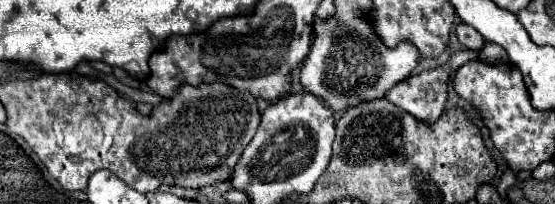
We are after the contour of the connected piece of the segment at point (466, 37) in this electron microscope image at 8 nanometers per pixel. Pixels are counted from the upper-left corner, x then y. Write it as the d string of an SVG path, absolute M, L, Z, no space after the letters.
M460 23L458 27L456 27L456 37L458 37L458 41L466 47L466 49L476 49L476 51L480 51L482 47L484 47L484 39L482 39L482 35L474 29L474 27L470 27L470 25L466 25L466 23Z

